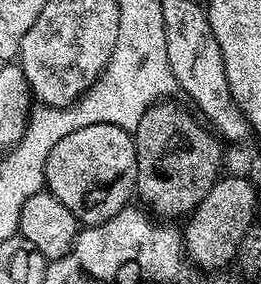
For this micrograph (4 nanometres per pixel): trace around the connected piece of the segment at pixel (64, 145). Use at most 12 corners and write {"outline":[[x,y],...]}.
{"outline":[[88,124],[46,157],[45,189],[79,223],[131,205],[134,135]]}

